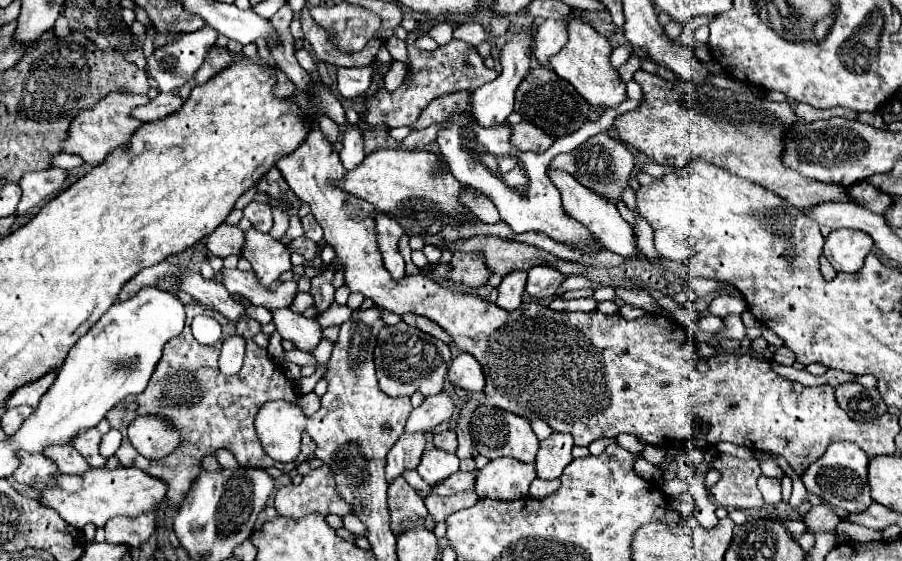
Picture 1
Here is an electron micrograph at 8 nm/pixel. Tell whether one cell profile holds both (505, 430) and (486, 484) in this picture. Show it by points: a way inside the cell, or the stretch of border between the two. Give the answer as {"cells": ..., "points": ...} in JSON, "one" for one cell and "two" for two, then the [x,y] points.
{"cells":"two","points":[[490,461],[500,457],[511,457],[515,460],[520,460],[522,463],[534,463]]}

